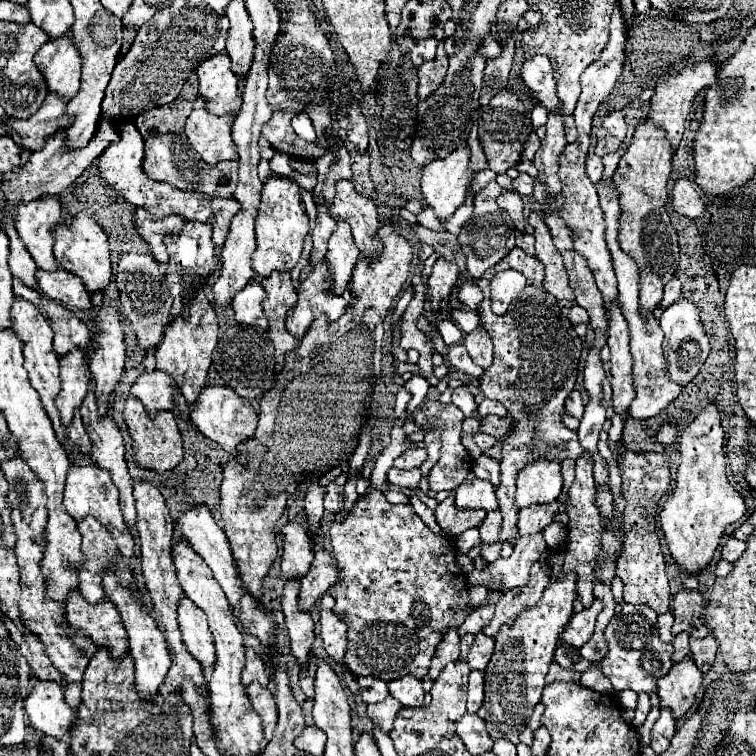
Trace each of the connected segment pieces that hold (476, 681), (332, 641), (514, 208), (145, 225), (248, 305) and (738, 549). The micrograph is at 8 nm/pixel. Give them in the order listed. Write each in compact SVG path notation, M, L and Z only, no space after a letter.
M472 671L468 685L468 711L476 713L482 707L482 697L484 697L484 673Z
M322 610L320 613L322 641L326 653L334 661L342 661L346 653L346 625L332 613L332 610Z
M502 191L500 197L498 197L498 205L510 213L510 217L512 217L516 229L522 233L526 221L524 221L524 215L522 215L522 207L524 207L524 205L522 205L520 195L518 195L516 191Z
M136 209L136 227L138 233L142 235L142 239L150 245L156 261L166 263L168 255L166 255L166 247L164 247L164 237L168 233L178 233L184 227L184 219L182 217L164 217L164 219L154 219L154 215L150 215L146 209Z
M250 279L248 285L240 293L236 293L236 297L232 299L236 321L248 323L248 325L258 325L258 327L266 329L268 321L266 321L264 311L262 311L262 299L264 297L266 297L266 293L260 287L260 283Z
M728 537L726 545L722 547L722 559L734 563L734 559L738 559L738 555L742 555L742 551L746 549L744 545L746 545L746 543L744 543L744 541L738 541L736 537Z

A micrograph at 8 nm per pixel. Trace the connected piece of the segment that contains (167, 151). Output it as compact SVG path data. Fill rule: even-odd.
M190 79L190 91L182 95L182 99L174 99L166 107L154 107L150 111L140 113L134 119L136 129L142 133L146 141L146 155L144 155L144 171L152 179L168 181L180 189L198 189L210 195L232 197L236 183L238 183L238 161L222 161L218 165L208 165L202 161L198 151L190 147L190 141L184 135L184 123L192 111L192 103L198 97L198 79Z

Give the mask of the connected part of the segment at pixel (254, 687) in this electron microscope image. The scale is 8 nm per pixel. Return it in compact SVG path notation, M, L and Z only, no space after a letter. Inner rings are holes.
M250 683L248 685L248 699L250 699L250 707L262 717L262 725L264 725L264 739L268 743L272 739L276 721L278 721L278 709L272 697L272 691L262 687L260 683Z

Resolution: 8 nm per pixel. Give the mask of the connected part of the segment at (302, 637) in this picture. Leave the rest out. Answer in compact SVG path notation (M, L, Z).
M292 579L286 583L282 593L282 611L286 617L286 631L290 637L290 651L302 669L308 667L310 647L314 643L314 621L310 613L298 609L300 581Z

